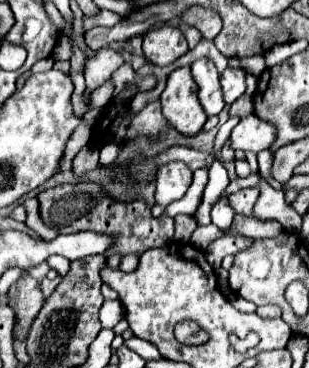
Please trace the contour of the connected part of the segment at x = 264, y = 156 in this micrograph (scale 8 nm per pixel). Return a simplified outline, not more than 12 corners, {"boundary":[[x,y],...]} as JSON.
{"boundary":[[261,150],[259,172],[269,184],[282,189],[282,184],[271,175],[273,154],[269,150]]}

